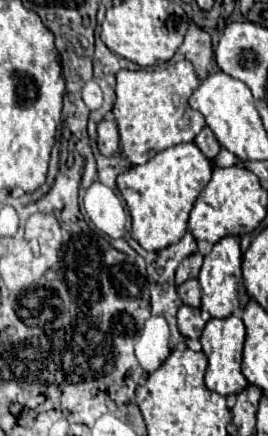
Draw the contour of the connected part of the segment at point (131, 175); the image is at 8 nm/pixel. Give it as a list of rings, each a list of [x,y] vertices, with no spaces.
[[[181,143],[159,151],[143,165],[135,165],[117,177],[117,189],[121,191],[129,215],[131,215],[131,237],[145,251],[159,251],[173,245],[187,231],[189,211],[211,179],[213,165],[197,149],[195,143]]]

